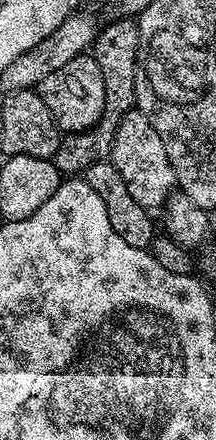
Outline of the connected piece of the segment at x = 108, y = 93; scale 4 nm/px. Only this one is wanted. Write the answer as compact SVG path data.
M118 17L95 36L93 54L105 81L105 109L103 115L88 131L76 131L60 138L54 165L60 173L83 173L89 165L110 160L113 137L127 113L135 107L137 85L137 53L139 52L139 24L131 17Z

